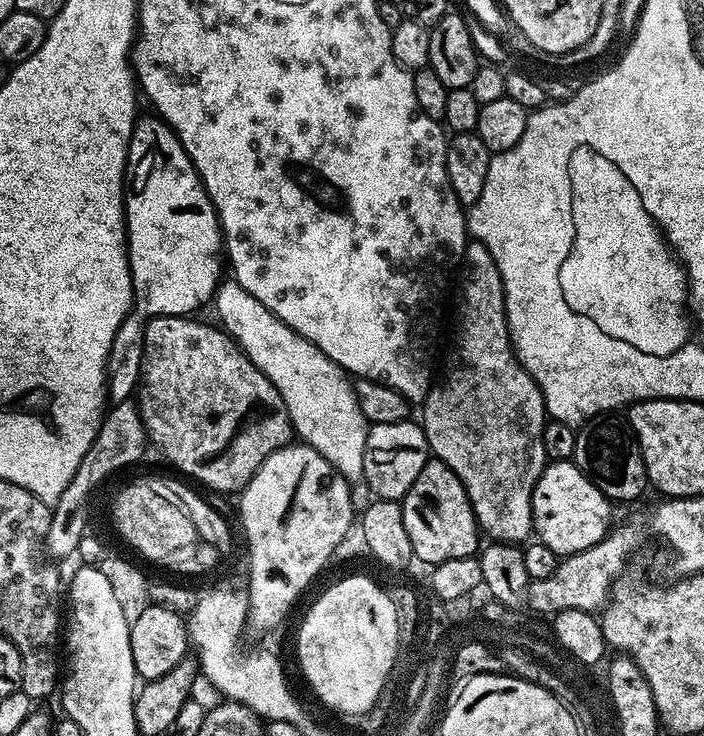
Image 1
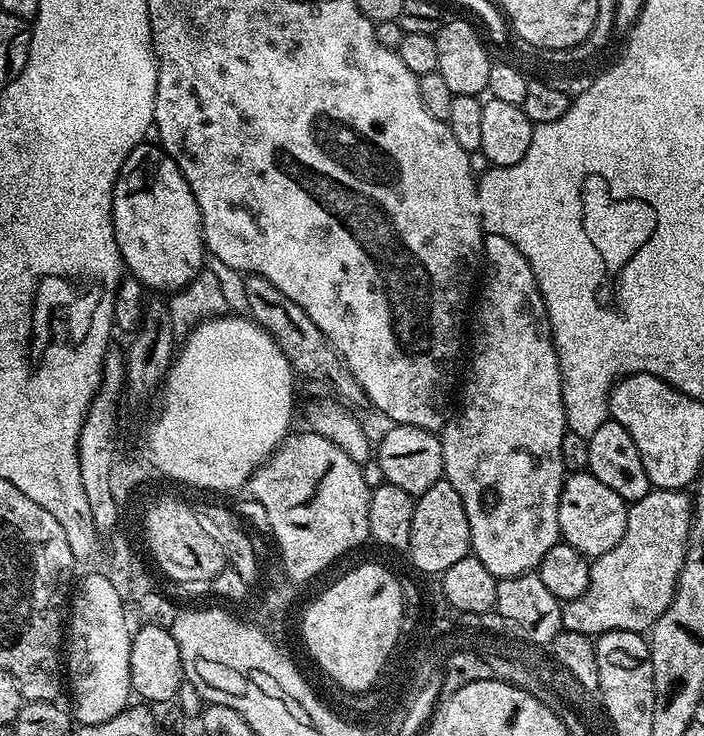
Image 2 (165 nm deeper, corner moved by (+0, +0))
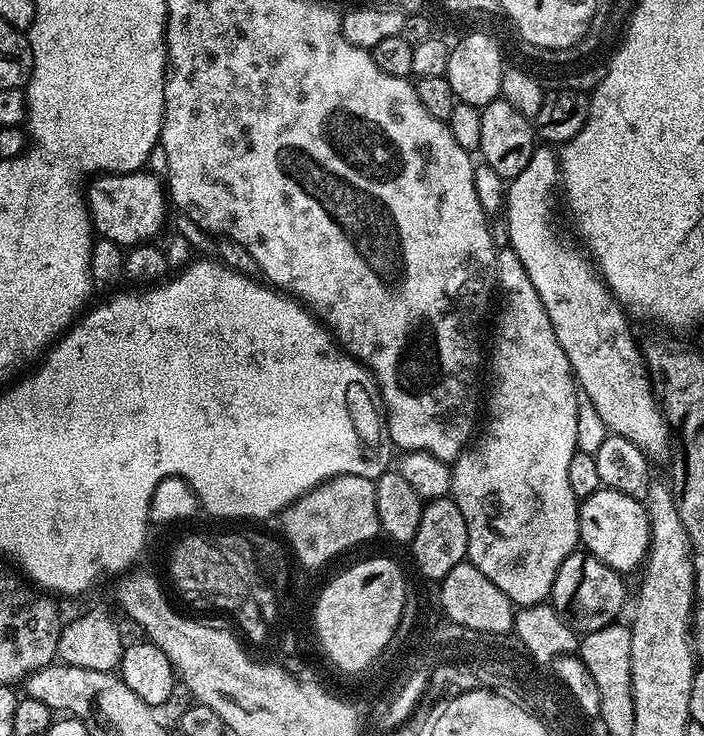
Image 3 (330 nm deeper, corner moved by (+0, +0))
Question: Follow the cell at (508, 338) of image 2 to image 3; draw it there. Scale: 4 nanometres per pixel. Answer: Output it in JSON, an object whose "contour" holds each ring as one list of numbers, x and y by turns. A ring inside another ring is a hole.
{"contour":[[507,246,501,247,496,253,496,279,499,291,504,291,504,309,500,312,500,321,496,324,496,333,492,336,492,360,496,363,496,405,488,416,488,421,483,421,478,435,469,443,468,447,460,453,460,457,451,465,452,490,451,499,455,500,458,510,462,510,462,518,466,518,466,530,468,531,468,555,467,559,502,594,506,594,513,605,523,606,525,604,543,604,552,595,552,583,558,574,558,566,566,562,571,552,577,551,580,544,580,505,574,490,570,490,570,481,566,475,570,467,570,458,578,451,576,439,578,438,578,385,575,376,572,375,572,367,566,358,566,350,562,350,562,342,558,342,558,334,554,326,550,326,550,314,546,314,546,306,542,306,542,298,538,298,538,290,534,290,534,282,530,282,530,274,518,262,518,254]]}

